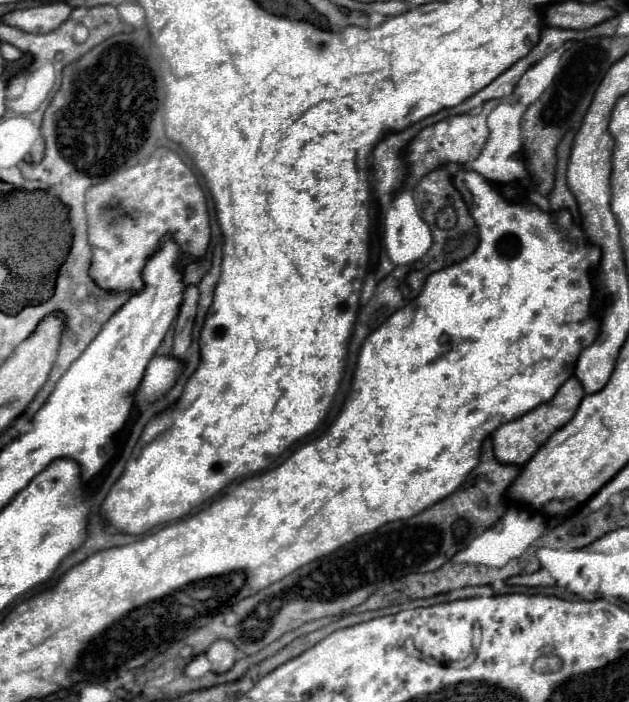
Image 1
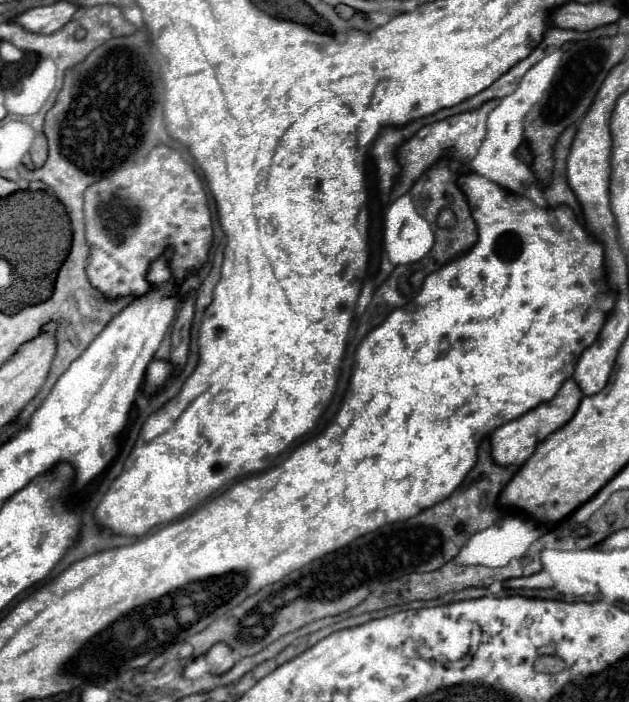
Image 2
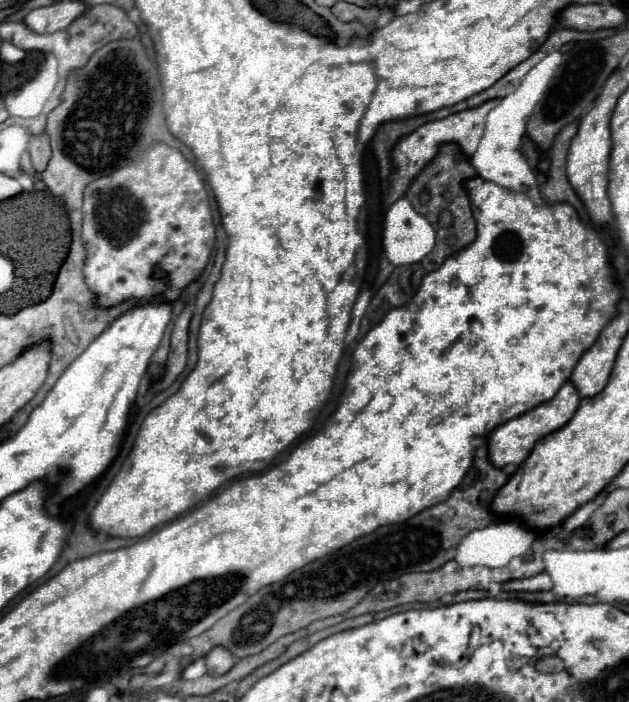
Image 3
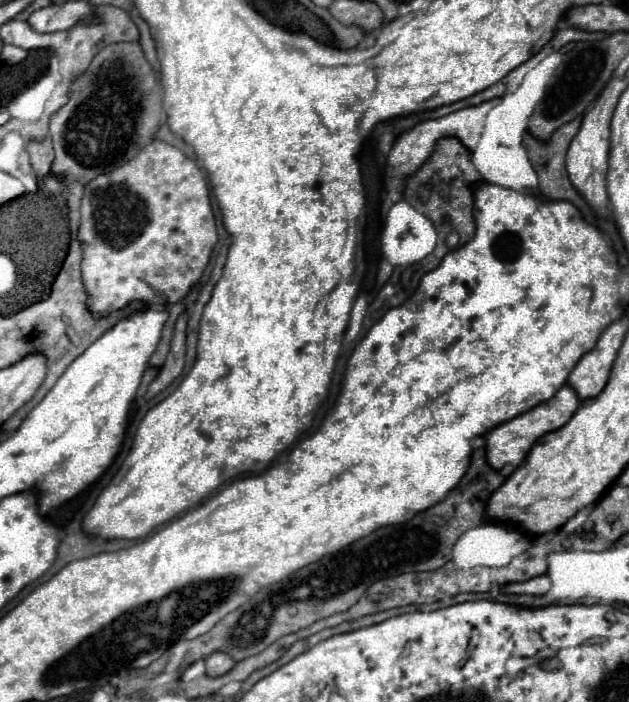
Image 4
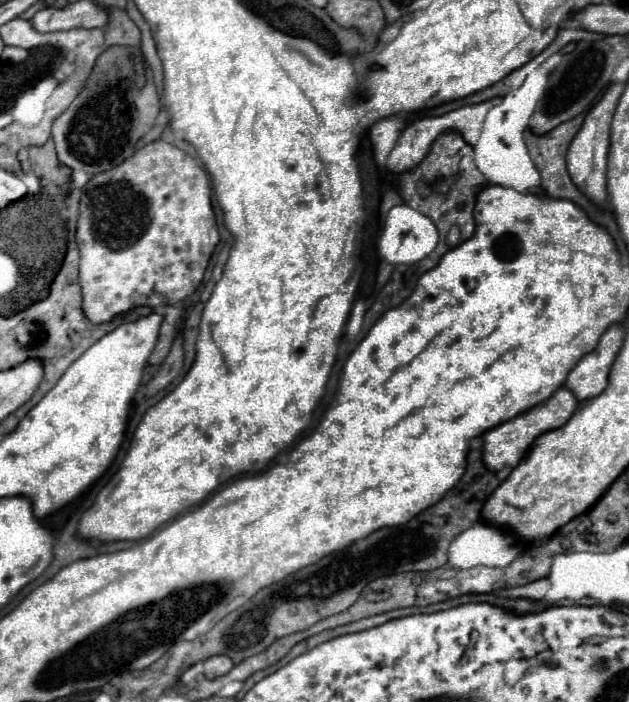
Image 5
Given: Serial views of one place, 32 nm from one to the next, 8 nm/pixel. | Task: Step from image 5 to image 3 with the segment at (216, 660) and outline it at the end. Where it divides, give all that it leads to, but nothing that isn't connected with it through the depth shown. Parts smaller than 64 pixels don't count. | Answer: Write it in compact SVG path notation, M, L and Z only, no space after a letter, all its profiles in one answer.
M224 646L212 648L204 658L208 664L208 674L212 674L212 676L222 676L236 664L236 656L232 652L228 652Z

